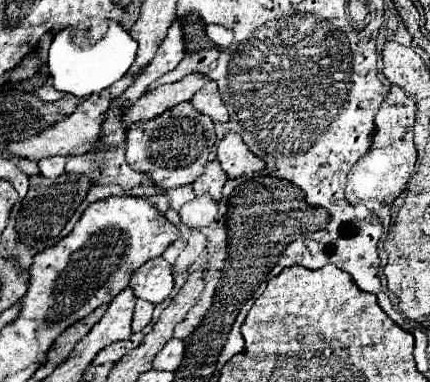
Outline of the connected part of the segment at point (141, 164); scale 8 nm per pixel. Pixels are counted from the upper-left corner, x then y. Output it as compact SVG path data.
M180 103L176 109L168 109L168 113L162 113L152 121L132 125L126 133L126 157L134 169L148 173L162 189L170 189L194 183L204 173L214 143L216 133L212 119L198 113L192 103Z

